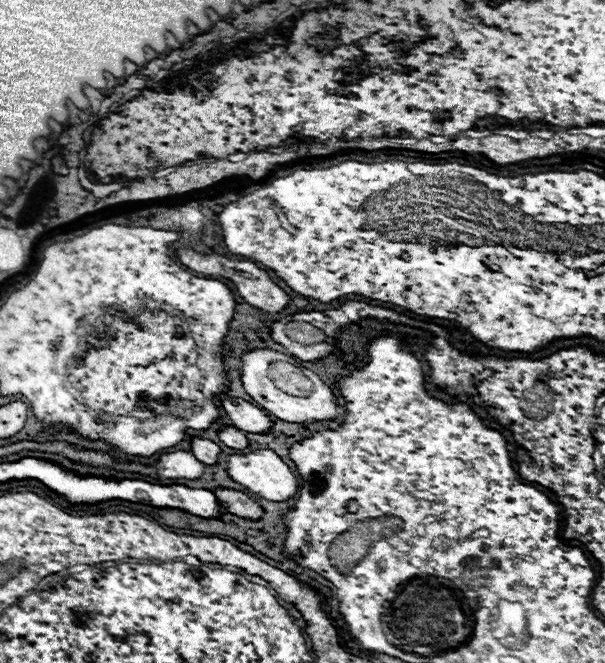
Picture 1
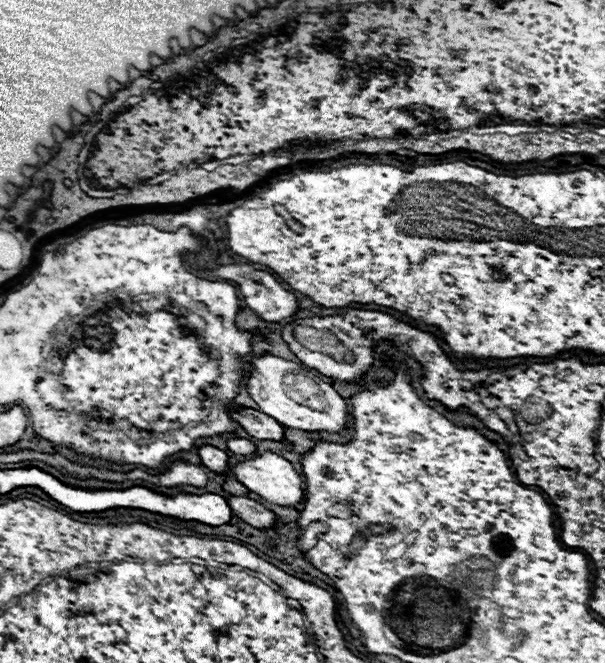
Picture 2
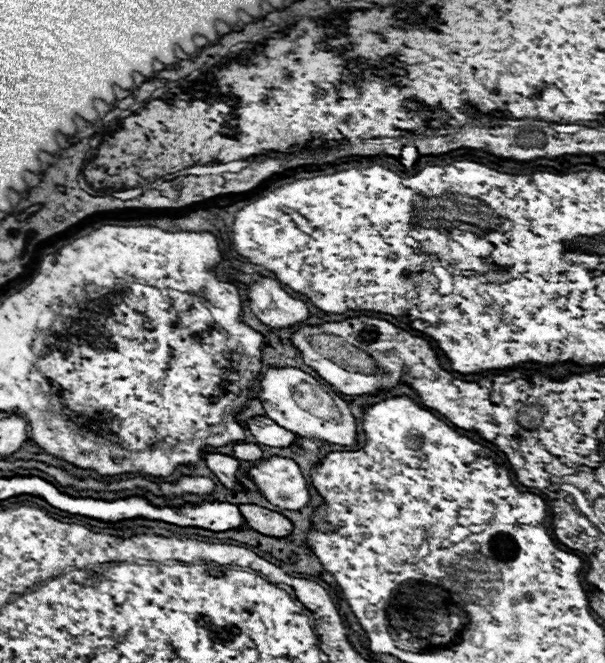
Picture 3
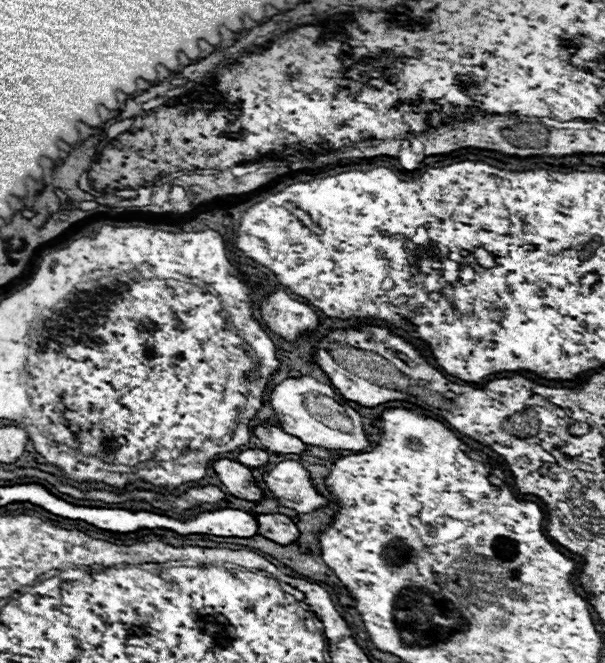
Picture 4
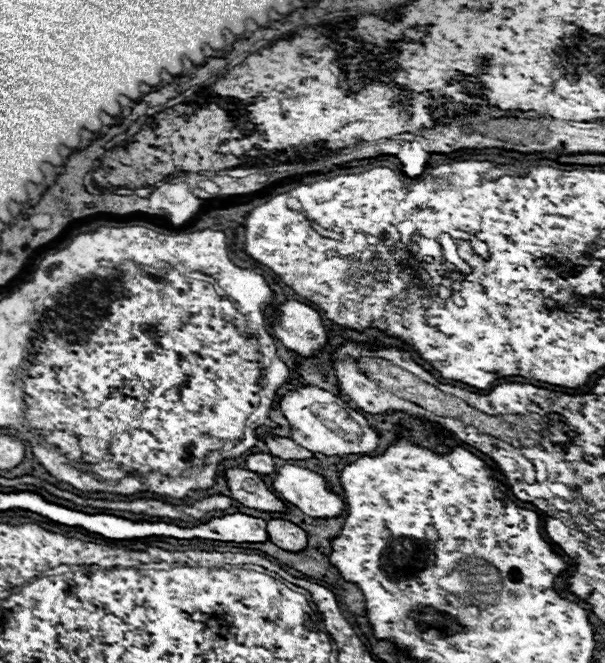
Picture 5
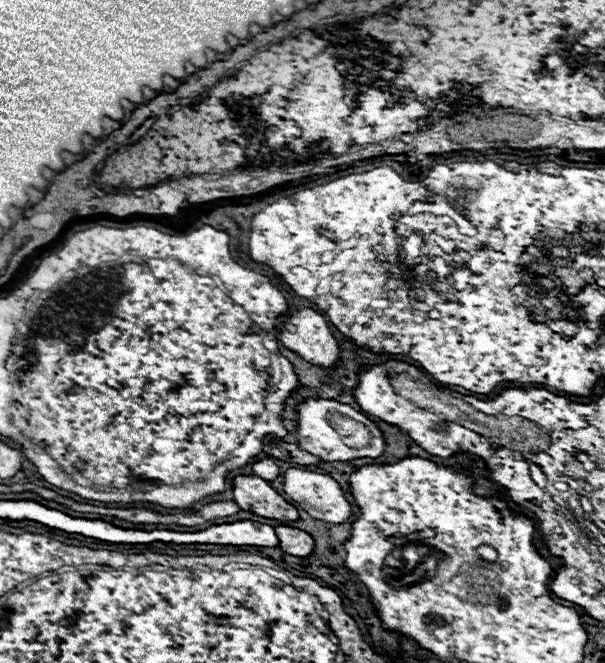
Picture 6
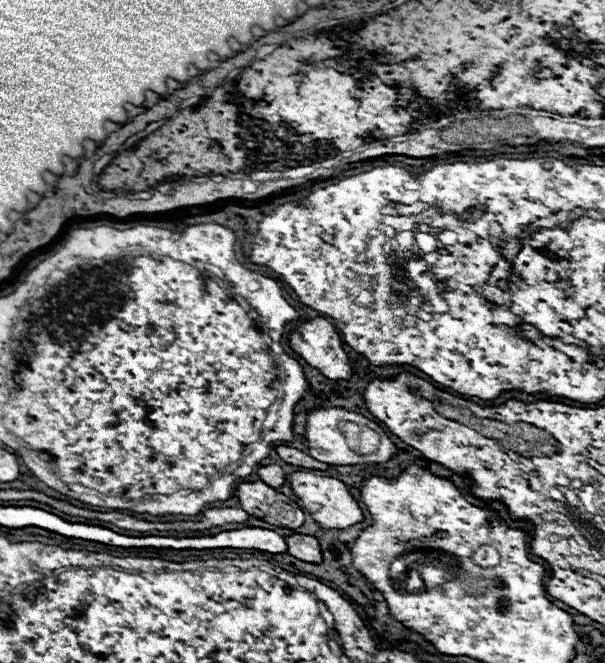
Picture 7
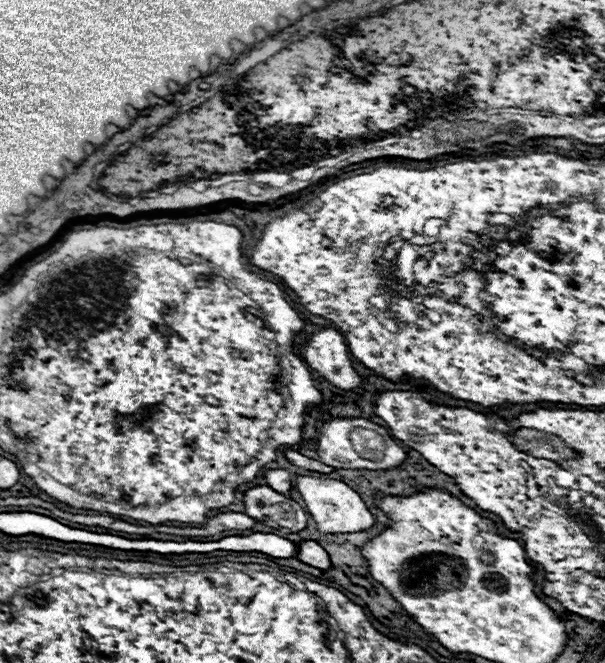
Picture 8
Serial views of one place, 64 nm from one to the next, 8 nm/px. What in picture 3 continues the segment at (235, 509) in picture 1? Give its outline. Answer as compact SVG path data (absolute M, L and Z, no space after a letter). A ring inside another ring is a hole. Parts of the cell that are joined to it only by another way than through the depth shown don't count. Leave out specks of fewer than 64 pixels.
M238 504L240 514L244 516L246 524L260 534L270 536L286 536L292 530L292 522L278 512L266 510L258 504Z

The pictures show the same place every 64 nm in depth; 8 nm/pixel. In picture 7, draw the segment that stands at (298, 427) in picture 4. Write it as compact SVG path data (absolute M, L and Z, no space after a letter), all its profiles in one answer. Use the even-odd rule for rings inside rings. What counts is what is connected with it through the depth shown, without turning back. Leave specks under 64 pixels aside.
M312 408L308 412L308 418L306 418L306 434L304 436L306 436L306 442L308 442L308 450L306 452L312 458L316 458L320 462L326 462L326 464L338 464L338 466L352 466L352 464L364 464L364 462L384 464L384 462L388 462L396 454L396 446L388 440L388 436L382 432L382 428L376 422L364 418L358 412L346 410L346 408ZM338 420L358 422L358 424L364 424L364 426L376 430L380 434L380 446L378 446L378 450L374 454L358 454L358 452L350 450L348 444L346 444L346 440L344 440L344 436L342 436L342 432L338 430Z

